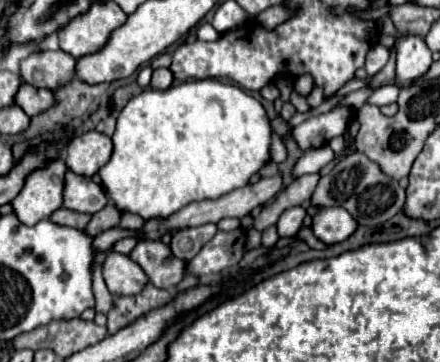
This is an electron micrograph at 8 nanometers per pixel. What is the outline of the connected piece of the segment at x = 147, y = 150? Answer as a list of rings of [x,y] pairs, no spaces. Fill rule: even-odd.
[[[218,79],[193,80],[171,86],[169,90],[143,90],[133,96],[117,116],[117,130],[113,134],[115,154],[99,170],[107,188],[107,196],[123,212],[145,218],[169,216],[189,202],[219,198],[249,182],[253,174],[269,162],[271,124],[259,100],[245,94],[235,84],[223,84]]]

